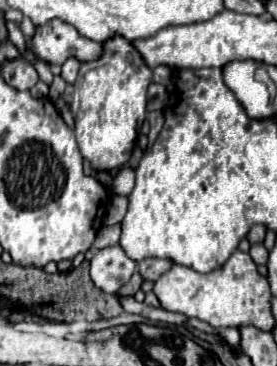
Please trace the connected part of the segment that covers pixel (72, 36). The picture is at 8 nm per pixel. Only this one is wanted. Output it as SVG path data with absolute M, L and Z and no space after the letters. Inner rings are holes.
M49 20L47 24L37 26L31 40L27 38L27 50L29 48L37 56L37 60L59 66L69 58L91 62L99 54L97 42L79 36L75 26L61 20Z

